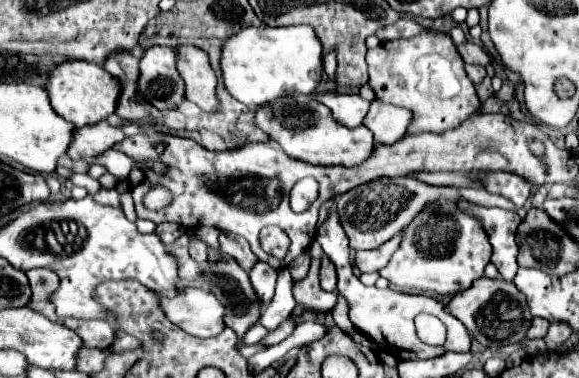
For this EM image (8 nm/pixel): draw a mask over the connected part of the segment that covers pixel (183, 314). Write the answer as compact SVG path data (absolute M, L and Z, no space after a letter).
M200 286L178 288L178 294L172 298L158 294L158 302L166 318L188 334L210 338L224 330L224 306L212 292Z

